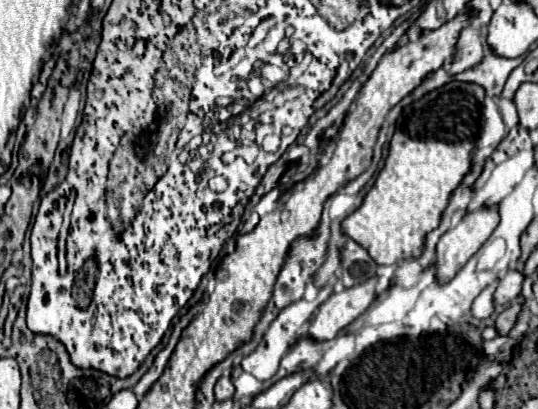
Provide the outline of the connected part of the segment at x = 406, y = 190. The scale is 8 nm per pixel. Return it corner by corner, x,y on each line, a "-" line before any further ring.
452,80
404,108
396,122
384,170
362,206
342,222
342,230
364,246
380,266
422,256
426,234
440,226
450,196
472,170
472,152
482,130
482,102
484,90
480,86

